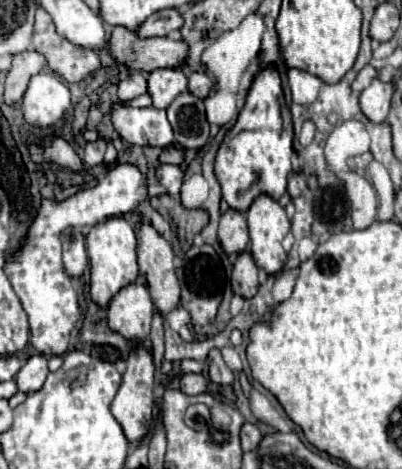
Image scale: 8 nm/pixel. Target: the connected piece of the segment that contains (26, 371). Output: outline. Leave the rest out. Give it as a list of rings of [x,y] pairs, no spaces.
[[[34,354],[24,362],[24,366],[16,374],[18,390],[26,392],[26,394],[38,392],[46,380],[46,376],[48,376],[48,358],[42,354]]]

